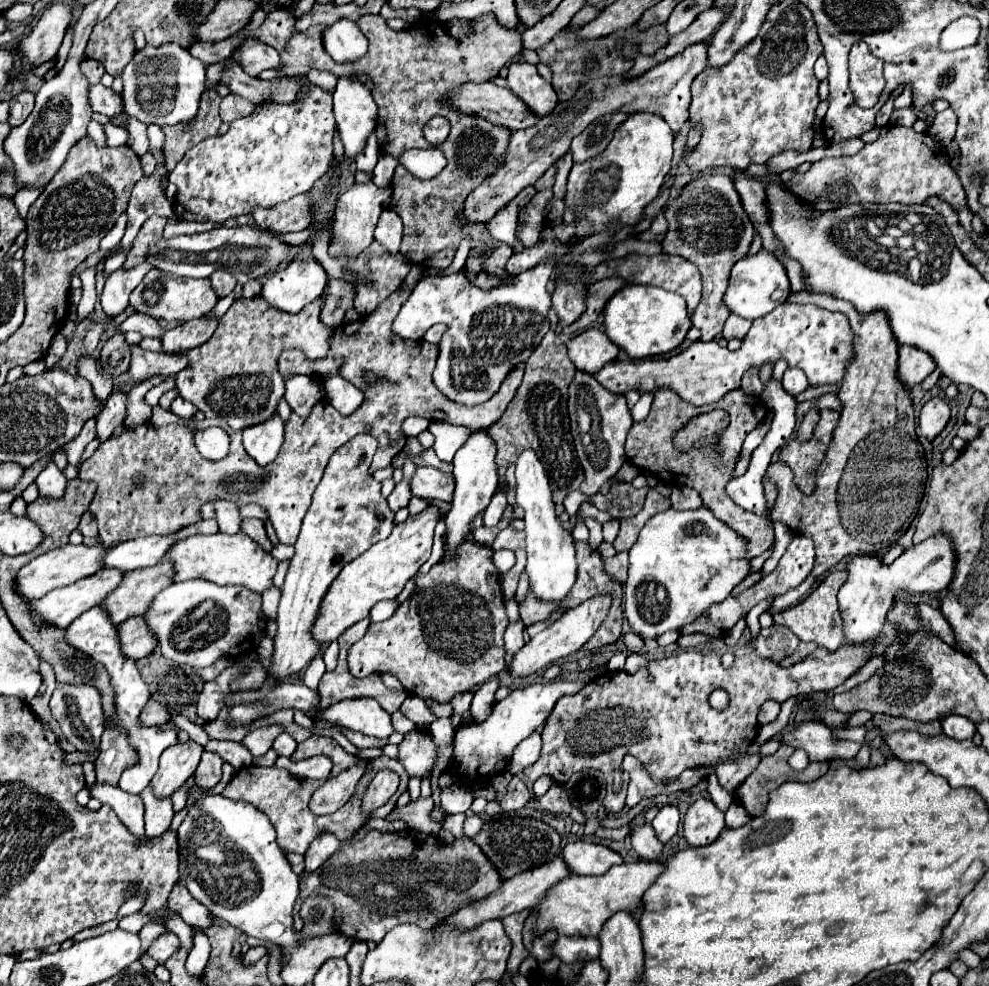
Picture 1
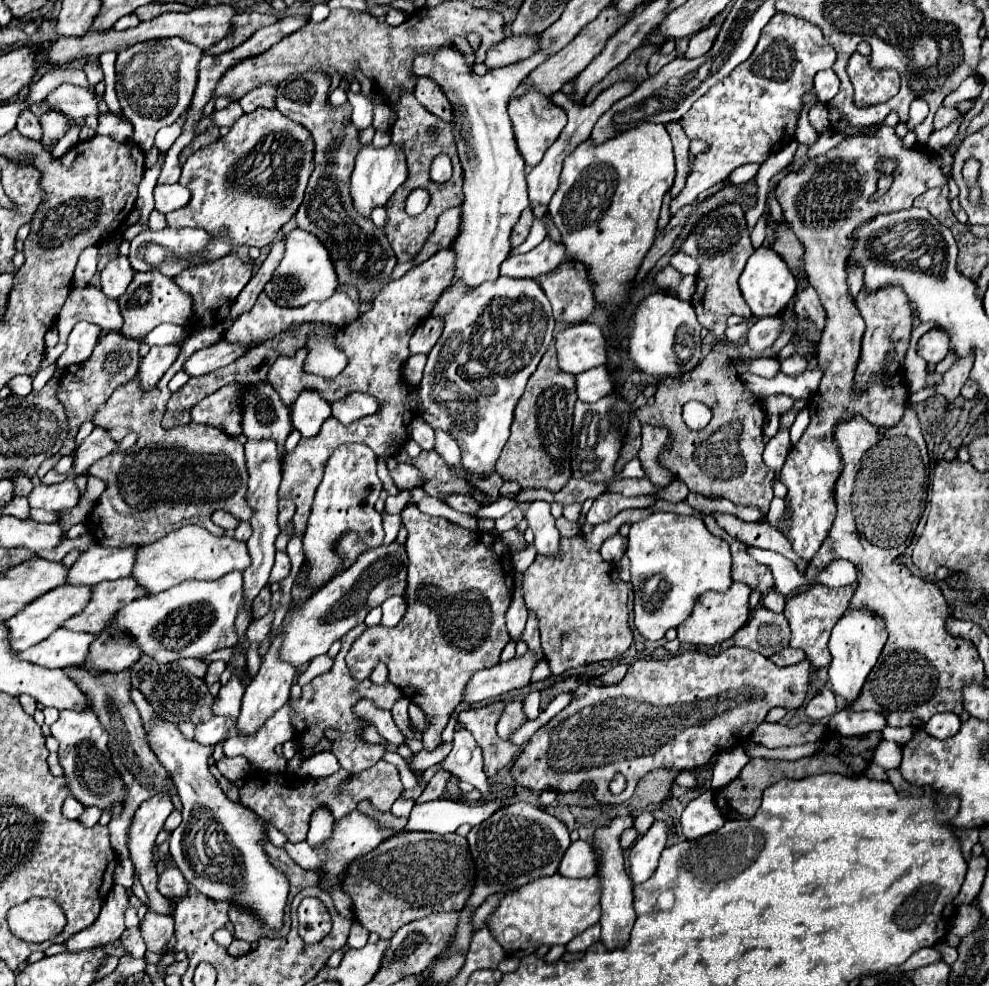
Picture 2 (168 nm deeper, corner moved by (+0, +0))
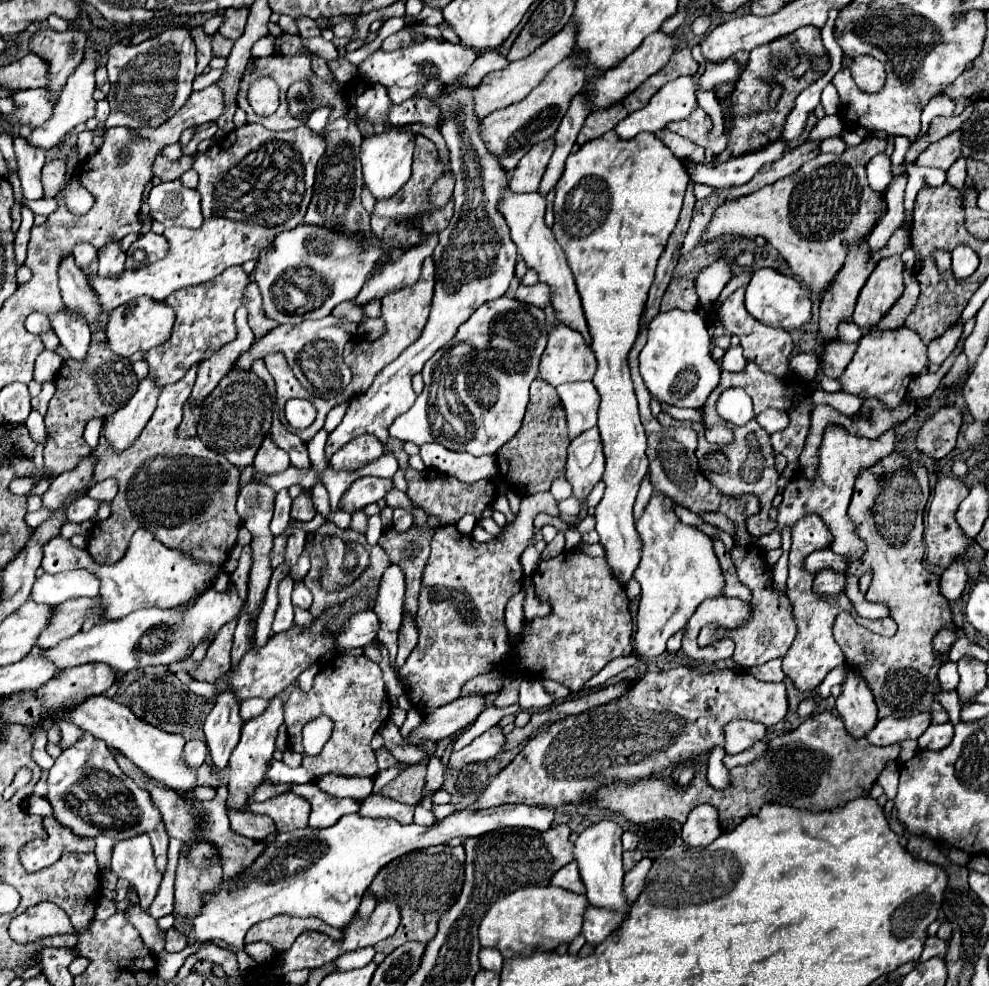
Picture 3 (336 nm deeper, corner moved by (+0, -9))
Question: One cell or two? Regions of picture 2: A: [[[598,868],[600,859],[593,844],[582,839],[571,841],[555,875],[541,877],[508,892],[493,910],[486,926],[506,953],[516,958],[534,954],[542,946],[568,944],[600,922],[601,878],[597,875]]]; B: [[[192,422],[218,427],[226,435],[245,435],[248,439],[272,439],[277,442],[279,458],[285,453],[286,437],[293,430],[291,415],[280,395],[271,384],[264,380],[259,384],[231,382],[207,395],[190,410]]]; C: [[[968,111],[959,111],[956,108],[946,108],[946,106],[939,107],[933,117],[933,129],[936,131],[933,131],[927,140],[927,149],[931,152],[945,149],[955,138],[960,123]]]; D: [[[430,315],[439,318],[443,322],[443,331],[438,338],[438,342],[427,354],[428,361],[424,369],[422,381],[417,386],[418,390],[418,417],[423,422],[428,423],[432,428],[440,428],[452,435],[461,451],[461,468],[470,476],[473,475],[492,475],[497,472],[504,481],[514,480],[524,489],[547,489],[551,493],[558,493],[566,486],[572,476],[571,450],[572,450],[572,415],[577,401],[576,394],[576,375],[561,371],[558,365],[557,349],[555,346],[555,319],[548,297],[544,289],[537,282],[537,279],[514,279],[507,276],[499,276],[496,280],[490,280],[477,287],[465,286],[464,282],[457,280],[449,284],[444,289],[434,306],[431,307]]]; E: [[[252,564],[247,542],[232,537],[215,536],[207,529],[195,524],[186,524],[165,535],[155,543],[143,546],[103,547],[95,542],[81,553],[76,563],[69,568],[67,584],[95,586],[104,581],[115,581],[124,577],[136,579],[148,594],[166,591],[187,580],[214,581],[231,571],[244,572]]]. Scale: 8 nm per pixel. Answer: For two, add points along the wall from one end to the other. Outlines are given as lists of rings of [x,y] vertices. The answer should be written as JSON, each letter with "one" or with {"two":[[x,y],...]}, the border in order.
{"A":{"two":[[556,872],[569,877],[586,877],[596,874]]},"B":{"two":[[244,385],[240,391],[239,404],[239,426],[242,433]]},"C":{"two":[[961,111],[958,120],[936,130]]},"D":{"two":[[553,340],[529,375],[524,390],[515,404],[510,432],[497,459],[496,471]]},"E":{"two":[[140,546],[135,554],[131,576]]}}

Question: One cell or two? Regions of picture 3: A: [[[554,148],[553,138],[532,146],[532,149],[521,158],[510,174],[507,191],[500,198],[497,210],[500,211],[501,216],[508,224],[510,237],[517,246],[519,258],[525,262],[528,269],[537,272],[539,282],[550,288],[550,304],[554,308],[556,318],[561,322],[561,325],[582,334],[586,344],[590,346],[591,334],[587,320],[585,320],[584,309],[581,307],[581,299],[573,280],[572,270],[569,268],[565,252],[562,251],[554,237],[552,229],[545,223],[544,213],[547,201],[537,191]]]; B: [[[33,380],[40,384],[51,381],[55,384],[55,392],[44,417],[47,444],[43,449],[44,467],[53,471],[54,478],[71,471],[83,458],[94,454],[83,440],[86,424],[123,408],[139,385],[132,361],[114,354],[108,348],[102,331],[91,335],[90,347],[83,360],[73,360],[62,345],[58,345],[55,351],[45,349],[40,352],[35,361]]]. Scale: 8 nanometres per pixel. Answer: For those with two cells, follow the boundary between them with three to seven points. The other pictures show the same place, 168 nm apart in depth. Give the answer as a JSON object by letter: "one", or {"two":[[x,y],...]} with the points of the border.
{"A":{"two":[[507,191],[516,193],[536,191]]},"B":{"two":[[54,351],[61,357],[61,363],[53,380]]}}

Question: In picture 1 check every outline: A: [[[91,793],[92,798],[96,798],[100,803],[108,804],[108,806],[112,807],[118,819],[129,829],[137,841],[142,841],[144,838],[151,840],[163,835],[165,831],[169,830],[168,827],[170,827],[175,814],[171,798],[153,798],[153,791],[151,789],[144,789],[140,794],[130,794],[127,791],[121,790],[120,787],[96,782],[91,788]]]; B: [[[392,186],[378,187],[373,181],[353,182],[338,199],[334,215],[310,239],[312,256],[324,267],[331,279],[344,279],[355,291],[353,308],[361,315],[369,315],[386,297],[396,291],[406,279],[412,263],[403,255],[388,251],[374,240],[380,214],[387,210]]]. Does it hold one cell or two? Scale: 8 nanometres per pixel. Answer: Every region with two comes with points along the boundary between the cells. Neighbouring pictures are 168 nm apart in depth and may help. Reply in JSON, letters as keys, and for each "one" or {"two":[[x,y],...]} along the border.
{"A":{"two":[[139,794],[144,808],[145,837]]},"B":{"two":[[334,215],[332,235],[328,248],[328,251],[333,256],[354,256],[374,241]]}}

